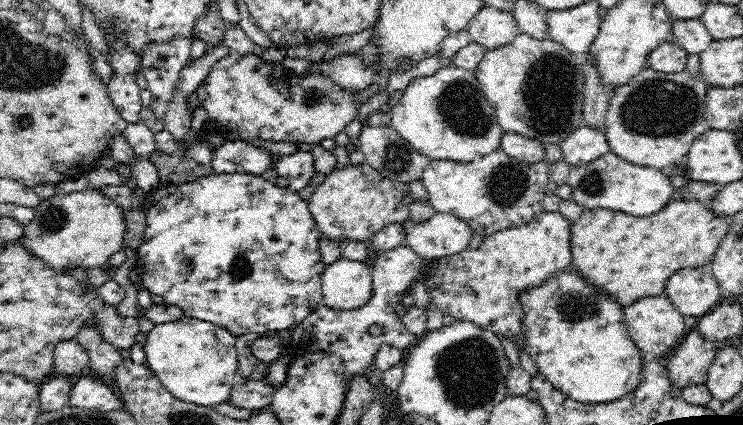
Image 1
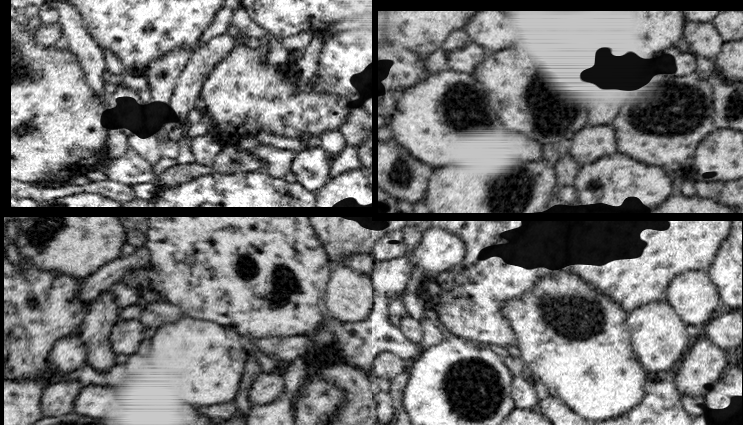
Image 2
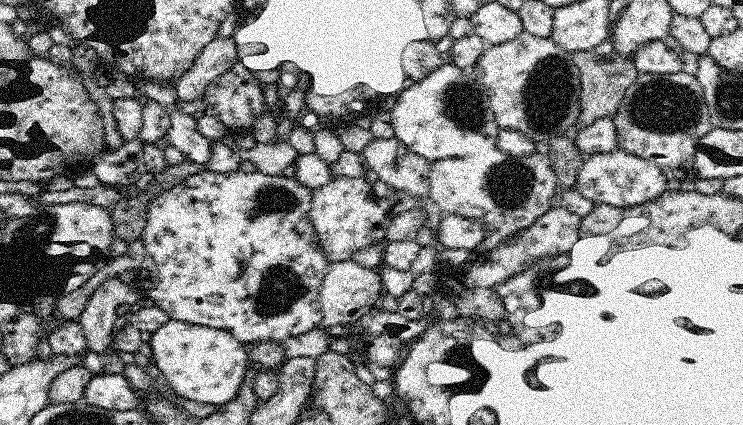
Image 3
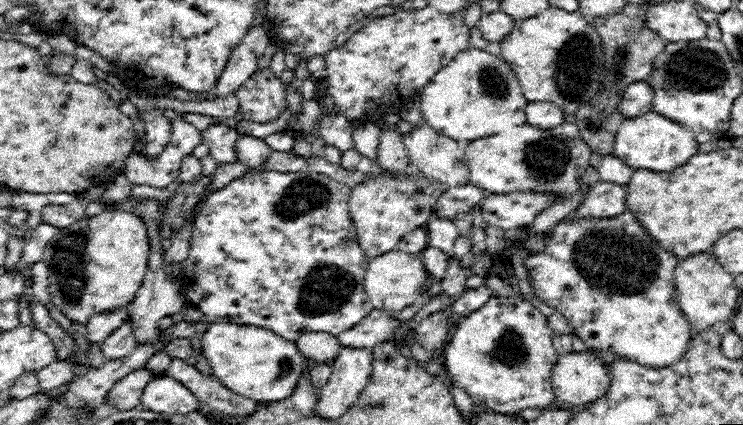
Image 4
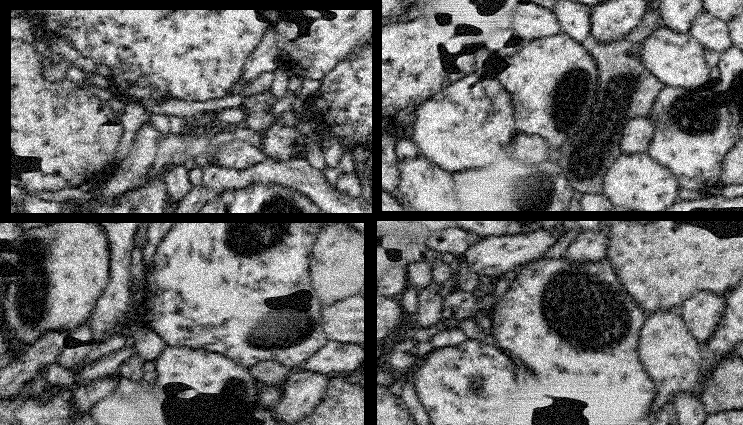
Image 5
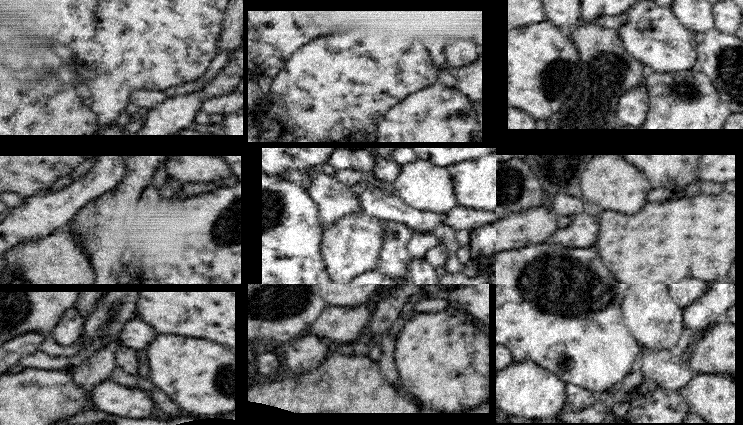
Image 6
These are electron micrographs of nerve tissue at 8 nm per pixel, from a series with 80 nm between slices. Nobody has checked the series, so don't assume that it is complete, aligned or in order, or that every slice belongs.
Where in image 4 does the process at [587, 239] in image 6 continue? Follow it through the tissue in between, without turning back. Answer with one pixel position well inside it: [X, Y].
[605, 200]

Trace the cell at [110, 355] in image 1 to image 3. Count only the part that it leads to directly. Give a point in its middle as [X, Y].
[98, 319]

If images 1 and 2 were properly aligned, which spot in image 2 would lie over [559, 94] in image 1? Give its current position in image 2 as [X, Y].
[564, 96]

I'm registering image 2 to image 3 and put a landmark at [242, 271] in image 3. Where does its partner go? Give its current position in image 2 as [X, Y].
[248, 271]

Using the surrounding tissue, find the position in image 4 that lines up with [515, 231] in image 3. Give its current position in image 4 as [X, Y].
[553, 206]

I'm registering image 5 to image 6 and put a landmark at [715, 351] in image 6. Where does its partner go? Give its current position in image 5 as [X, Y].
[733, 388]

